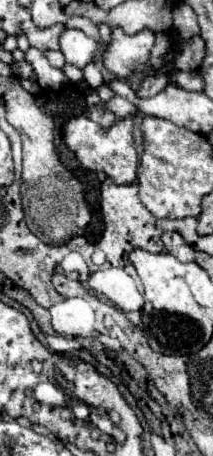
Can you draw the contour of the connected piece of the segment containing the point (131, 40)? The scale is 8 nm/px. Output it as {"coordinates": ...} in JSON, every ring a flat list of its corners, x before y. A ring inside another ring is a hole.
{"coordinates":[[115,29,113,41,109,43,101,61,117,77,129,77,135,71,147,75,149,73,149,51,153,43,155,43,155,33,147,29,133,37,125,35,121,29]]}

